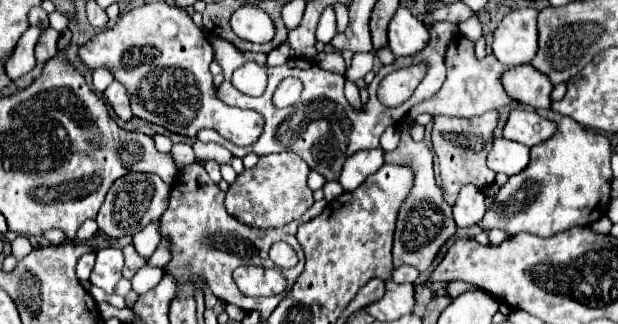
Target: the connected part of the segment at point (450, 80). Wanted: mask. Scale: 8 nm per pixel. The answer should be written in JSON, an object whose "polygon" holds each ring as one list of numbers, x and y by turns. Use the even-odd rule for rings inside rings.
{"polygon":[[459,35,449,43,444,63,447,75,441,89,431,99,413,105,409,111,409,117,415,119,421,113,447,115,447,117,477,117,489,109,501,109,501,107,519,109,521,107,521,103,517,103,513,97,509,97,501,85,501,75,507,71,507,67,503,63,499,63,495,59,495,55,477,59,473,53,473,43,467,37],[467,93,469,93,469,97,467,97]]}

